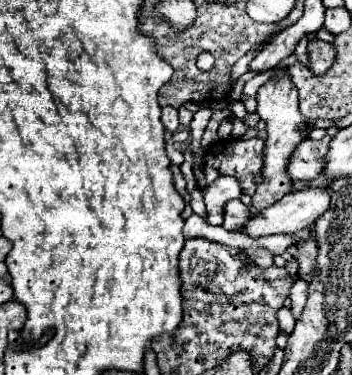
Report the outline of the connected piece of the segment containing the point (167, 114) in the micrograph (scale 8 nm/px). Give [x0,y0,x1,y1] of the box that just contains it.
[160,106,180,132]

